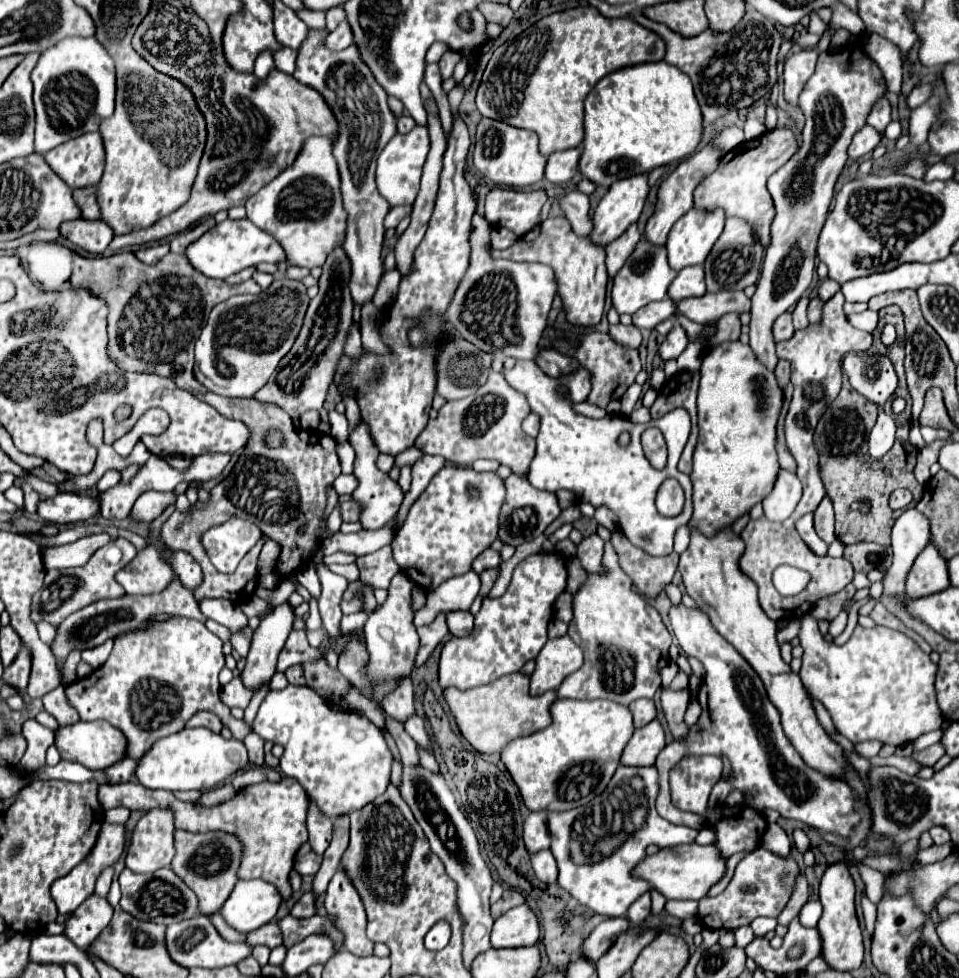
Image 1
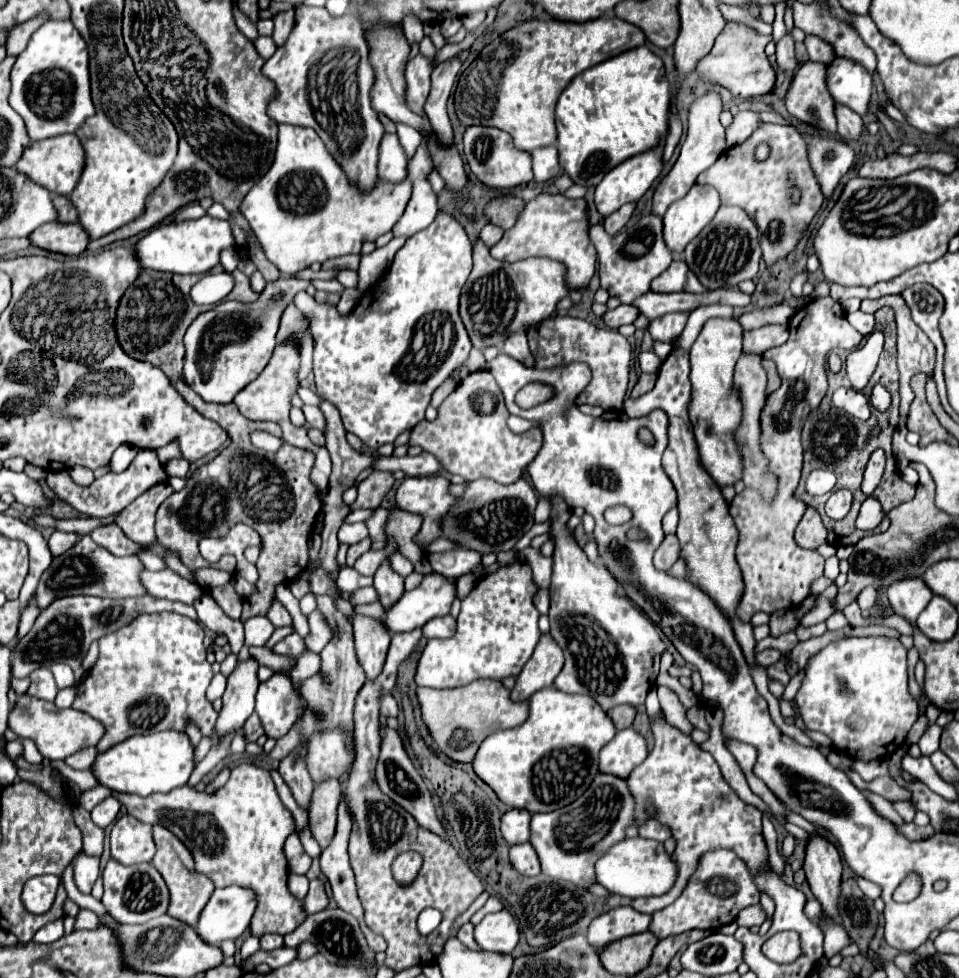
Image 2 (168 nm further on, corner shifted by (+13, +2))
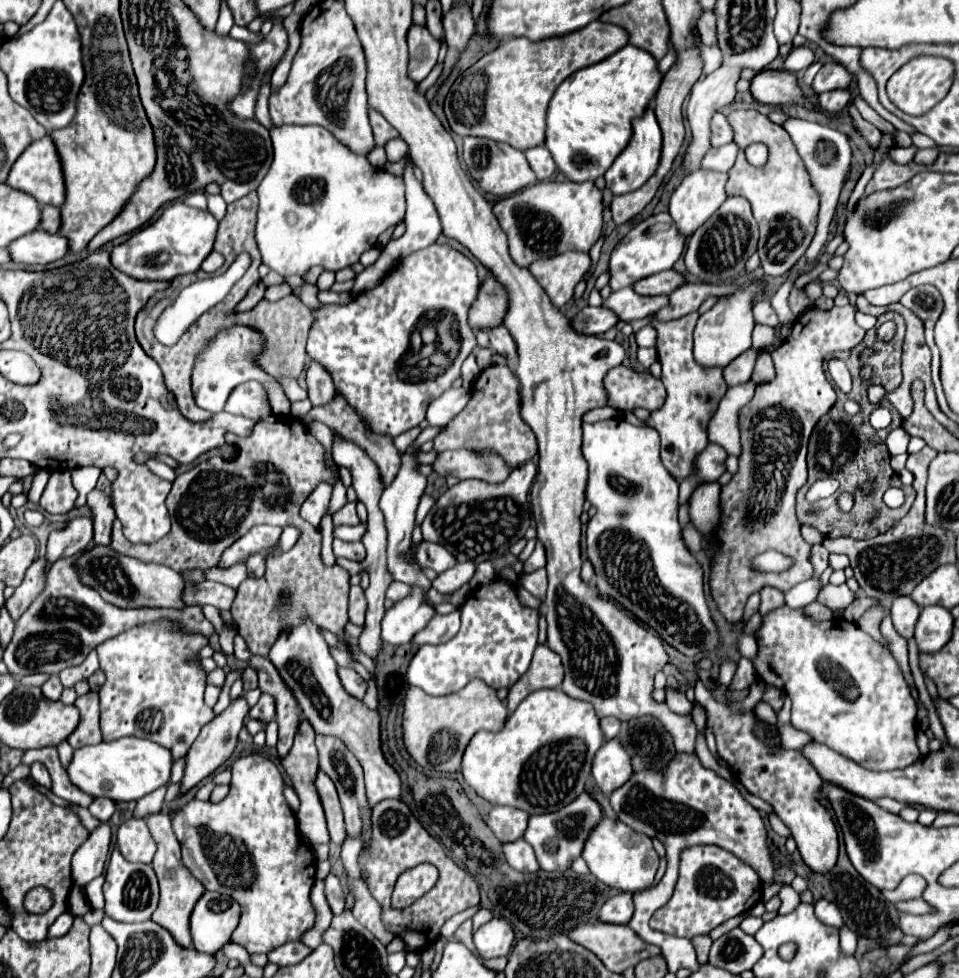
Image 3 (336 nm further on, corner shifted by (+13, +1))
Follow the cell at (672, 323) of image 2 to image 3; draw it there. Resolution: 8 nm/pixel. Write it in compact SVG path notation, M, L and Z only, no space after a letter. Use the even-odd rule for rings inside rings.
M682 283L680 287L676 287L670 295L668 295L668 305L662 307L656 313L656 319L660 321L672 321L672 319L680 319L692 311L698 311L700 303L708 297L708 295L729 295L738 288L736 284L708 285L708 283Z

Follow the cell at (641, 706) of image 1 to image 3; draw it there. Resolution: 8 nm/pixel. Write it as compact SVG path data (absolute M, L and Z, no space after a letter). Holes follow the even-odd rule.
M604 717L604 719L600 719L600 729L602 729L606 741L614 739L616 733L620 731L620 721L616 717Z

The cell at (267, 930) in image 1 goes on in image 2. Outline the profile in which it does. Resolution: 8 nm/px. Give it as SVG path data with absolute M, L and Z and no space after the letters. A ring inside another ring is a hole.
M262 934L260 936L260 948L262 950L274 950L274 948L280 948L280 946L284 946L280 934Z

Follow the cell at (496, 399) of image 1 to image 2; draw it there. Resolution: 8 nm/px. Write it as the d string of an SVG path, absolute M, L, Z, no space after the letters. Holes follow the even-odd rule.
M488 370L470 372L454 390L452 394L438 406L436 420L422 420L410 430L408 446L420 446L424 452L430 452L438 458L442 466L442 474L460 474L464 480L478 480L478 478L492 478L500 484L512 484L522 476L522 470L540 450L540 432L528 430L524 434L512 434L506 426L510 412L504 406L504 398L496 388L496 380Z

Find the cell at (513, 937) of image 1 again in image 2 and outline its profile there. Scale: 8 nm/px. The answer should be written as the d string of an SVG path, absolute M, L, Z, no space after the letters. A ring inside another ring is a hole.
M508 910L488 914L474 930L474 938L482 950L510 954L520 938L518 922Z

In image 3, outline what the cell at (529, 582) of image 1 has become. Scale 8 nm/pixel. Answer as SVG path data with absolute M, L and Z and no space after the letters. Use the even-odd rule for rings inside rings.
M506 579L478 587L460 609L462 627L458 635L448 643L436 645L434 651L428 651L428 645L420 647L410 661L406 673L408 683L430 695L454 693L470 679L482 679L492 689L512 687L526 673L538 645L538 611L524 607L518 601L514 585Z

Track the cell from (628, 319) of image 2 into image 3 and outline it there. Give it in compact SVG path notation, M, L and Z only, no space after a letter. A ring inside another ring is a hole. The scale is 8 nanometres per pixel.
M590 305L580 309L570 319L570 327L582 335L600 335L600 333L612 329L616 323L618 323L618 317L610 309L590 307Z

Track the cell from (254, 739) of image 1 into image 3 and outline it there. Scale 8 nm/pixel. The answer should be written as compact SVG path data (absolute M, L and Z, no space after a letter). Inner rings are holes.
M262 693L260 695L260 699L258 699L258 703L250 709L250 719L260 719L260 721L264 721L264 723L270 723L272 719L274 719L274 707L276 703L274 703L274 697L272 695L268 695L268 693Z

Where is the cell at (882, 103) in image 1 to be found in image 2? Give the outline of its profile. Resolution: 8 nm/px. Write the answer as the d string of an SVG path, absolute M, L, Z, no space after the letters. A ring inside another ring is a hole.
M836 58L828 66L828 90L838 104L852 108L856 114L866 116L872 96L872 74L858 62Z

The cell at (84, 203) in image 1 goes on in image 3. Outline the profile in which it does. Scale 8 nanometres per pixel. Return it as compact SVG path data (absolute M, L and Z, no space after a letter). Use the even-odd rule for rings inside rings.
M44 205L40 213L40 225L38 229L48 231L48 233L58 233L60 229L60 209L52 205Z

